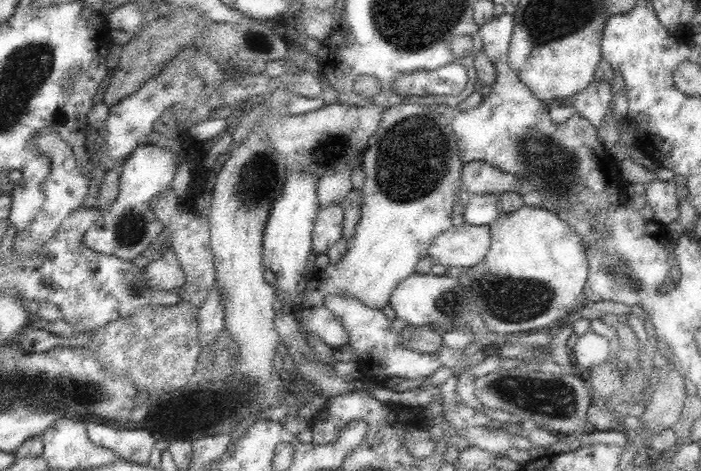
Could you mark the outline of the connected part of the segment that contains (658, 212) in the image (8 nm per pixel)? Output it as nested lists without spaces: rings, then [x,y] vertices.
[[[656,178],[645,185],[647,204],[654,210],[653,220],[665,225],[678,221],[680,201],[676,197],[676,187],[679,182],[677,178],[669,181]]]

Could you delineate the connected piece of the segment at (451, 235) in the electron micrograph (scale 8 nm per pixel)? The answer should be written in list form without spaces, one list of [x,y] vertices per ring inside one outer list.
[[[463,223],[459,226],[452,225],[448,230],[434,236],[428,247],[428,256],[434,263],[444,266],[476,266],[486,258],[490,246],[490,227],[488,225],[477,226]]]

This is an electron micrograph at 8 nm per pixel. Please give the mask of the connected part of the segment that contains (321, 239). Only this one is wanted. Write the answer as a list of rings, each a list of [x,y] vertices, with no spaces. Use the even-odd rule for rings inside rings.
[[[341,203],[320,206],[314,216],[311,247],[316,255],[324,254],[342,236],[344,209]]]

